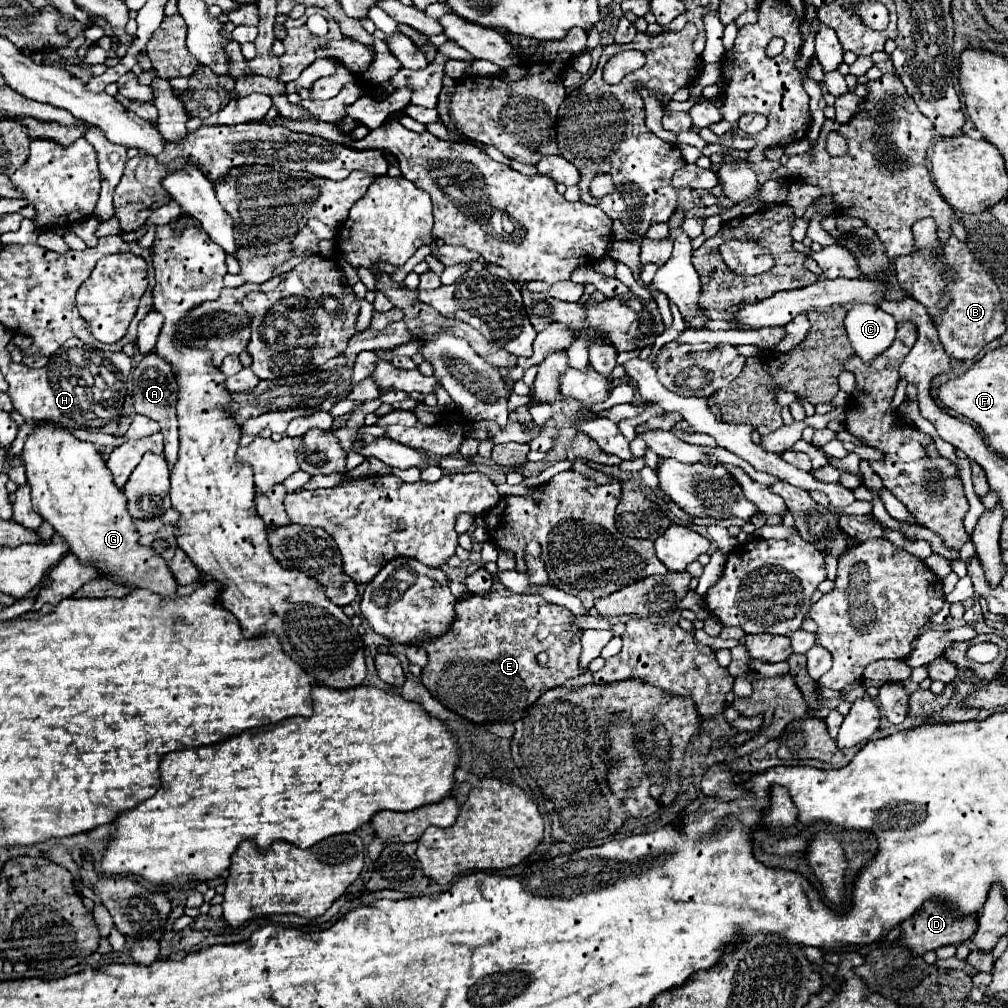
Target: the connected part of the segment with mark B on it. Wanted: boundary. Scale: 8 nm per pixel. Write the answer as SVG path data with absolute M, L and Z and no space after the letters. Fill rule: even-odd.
M920 219L912 229L916 235L918 251L908 257L898 257L894 261L898 271L898 283L910 289L914 299L930 311L944 351L958 361L974 359L990 341L1006 333L1006 313L998 285L992 275L984 271L982 263L976 261L974 253L966 247L966 243L958 241L954 235L938 253L934 219ZM944 291L952 295L952 303L946 311L940 311L940 315L936 315L936 301L940 295L944 295Z

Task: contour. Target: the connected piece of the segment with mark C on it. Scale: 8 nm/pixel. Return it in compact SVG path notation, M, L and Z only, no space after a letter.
M854 305L848 309L844 323L852 349L864 363L886 351L896 335L896 321L876 305Z

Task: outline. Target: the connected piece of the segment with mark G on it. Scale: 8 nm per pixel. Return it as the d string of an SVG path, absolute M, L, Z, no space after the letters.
M40 421L24 443L22 461L32 487L34 511L70 543L70 553L76 553L82 563L100 565L106 577L126 587L142 587L166 599L176 597L176 581L166 561L152 547L138 545L140 535L126 511L124 493L112 483L96 445L80 441L62 425Z

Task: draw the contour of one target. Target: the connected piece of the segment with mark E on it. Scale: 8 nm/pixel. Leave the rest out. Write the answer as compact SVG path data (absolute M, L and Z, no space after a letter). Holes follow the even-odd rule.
M530 541L530 543L528 543L528 547L526 547L525 550L525 561L527 573L530 575L530 589L528 589L528 593L522 593L522 595L520 595L520 593L512 593L512 591L508 591L498 579L494 579L492 589L490 589L486 595L466 595L464 599L460 599L460 601L456 603L456 609L454 609L452 627L450 627L444 635L432 639L432 641L426 645L428 663L426 663L426 667L422 667L422 679L420 679L422 685L424 685L424 687L432 693L432 697L438 699L444 707L448 707L450 711L454 711L454 713L458 713L458 715L462 715L462 717L466 717L466 719L470 719L470 721L474 721L474 723L486 723L486 725L490 725L490 723L504 723L504 721L506 721L506 723L514 723L514 721L518 721L518 719L524 717L526 709L528 709L542 693L546 693L548 689L558 687L558 685L562 685L564 681L568 681L568 679L572 679L572 677L578 677L580 673L586 671L586 669L580 669L580 665L578 665L578 663L580 663L580 637L582 637L582 629L572 623L574 615L572 615L566 607L548 603L548 601L538 593L538 583L552 583L548 577L548 573L546 573L546 569L544 569L544 563L542 563L540 543L536 543L536 541ZM540 655L546 655L546 659L544 659L542 663L540 663Z

